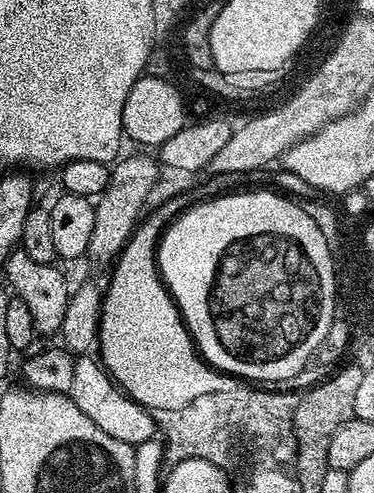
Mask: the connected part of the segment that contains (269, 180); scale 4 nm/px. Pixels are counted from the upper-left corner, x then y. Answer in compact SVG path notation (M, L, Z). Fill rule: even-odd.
M285 168L249 170L248 172L224 172L223 174L210 174L207 182L186 190L183 194L174 194L167 202L162 202L150 215L143 217L133 229L121 253L113 263L114 275L110 283L105 283L104 297L102 299L102 323L98 326L97 345L102 346L100 361L107 374L132 400L136 400L147 410L154 406L182 406L182 402L189 402L194 394L210 393L218 390L222 382L227 382L231 375L223 374L221 370L214 369L209 362L203 360L194 344L190 332L183 322L181 313L170 293L162 281L158 269L158 248L166 227L180 214L185 214L200 202L209 202L211 198L225 198L228 194L258 194L261 190L268 190L271 194L290 195L292 197L306 197L317 199L320 192L312 184L300 180L300 176L290 173Z

